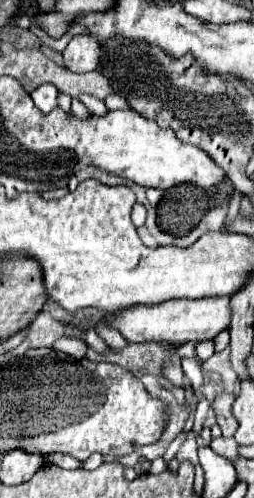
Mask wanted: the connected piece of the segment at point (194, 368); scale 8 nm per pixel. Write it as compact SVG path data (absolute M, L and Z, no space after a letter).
M183 358L182 369L190 379L194 392L200 392L203 385L203 375L197 362L193 359Z

